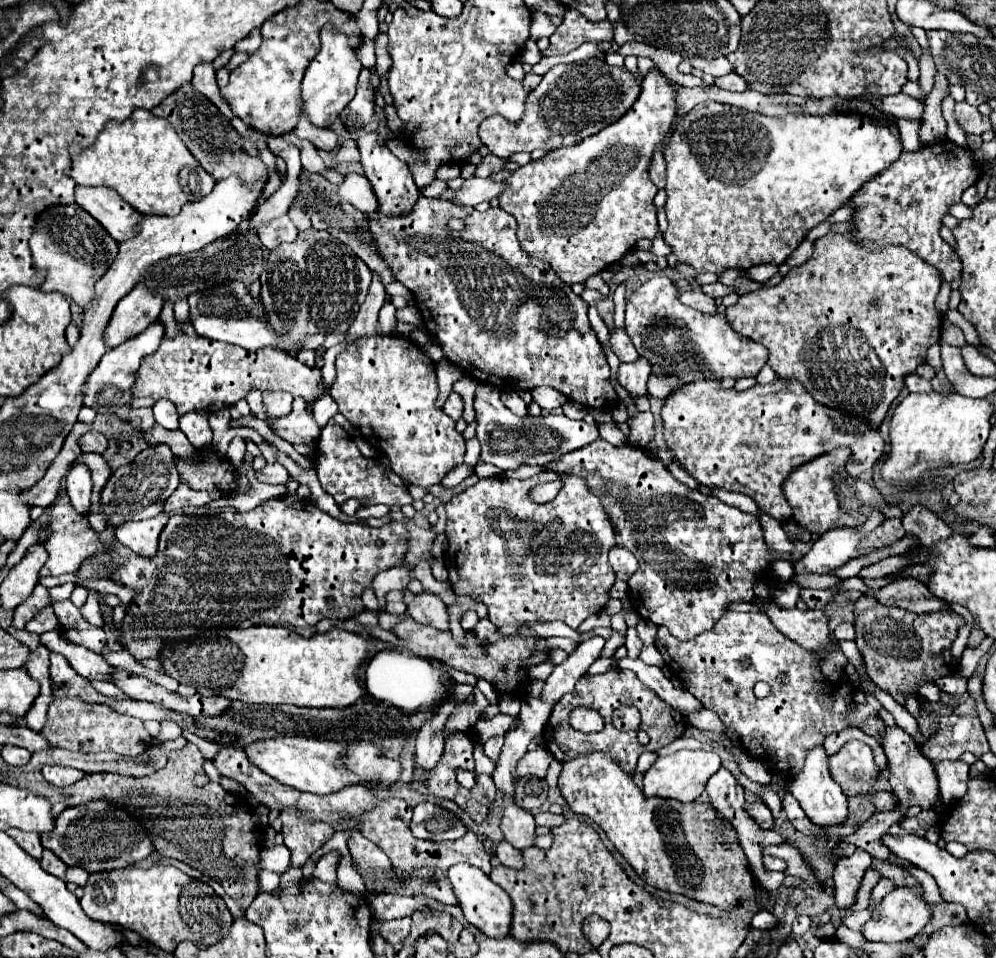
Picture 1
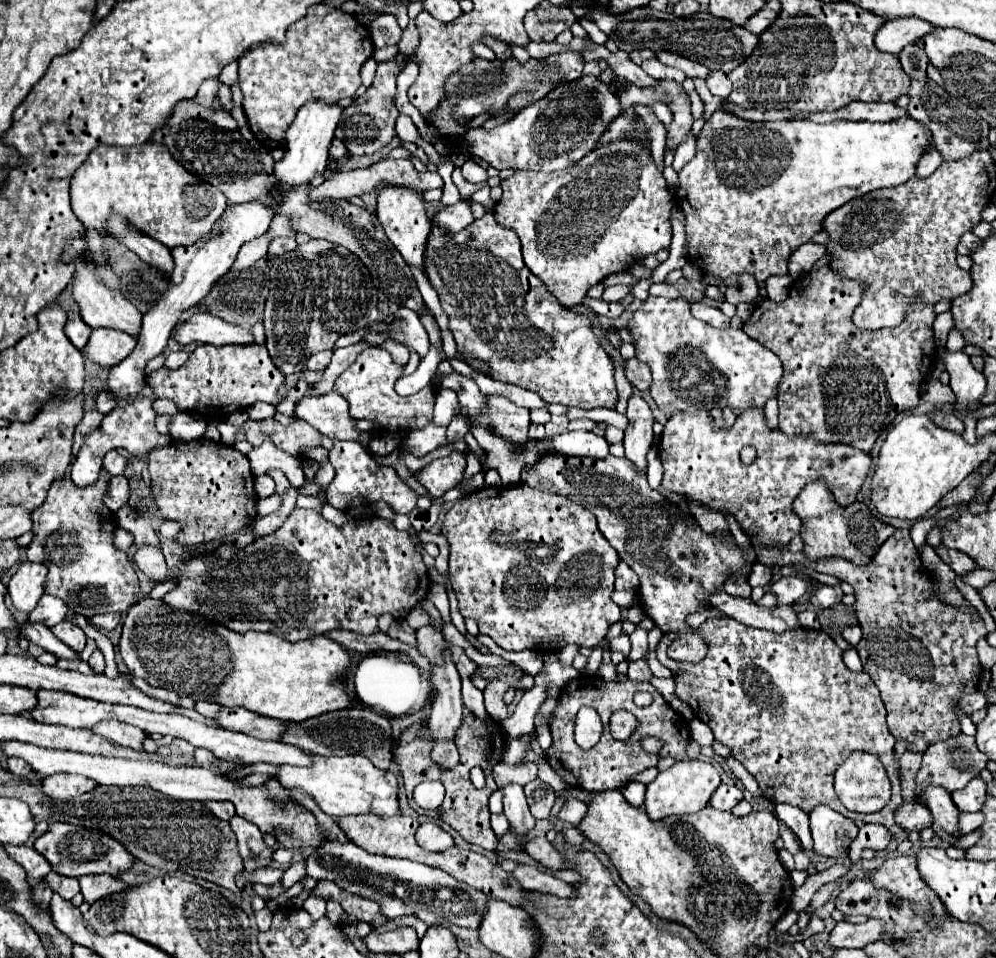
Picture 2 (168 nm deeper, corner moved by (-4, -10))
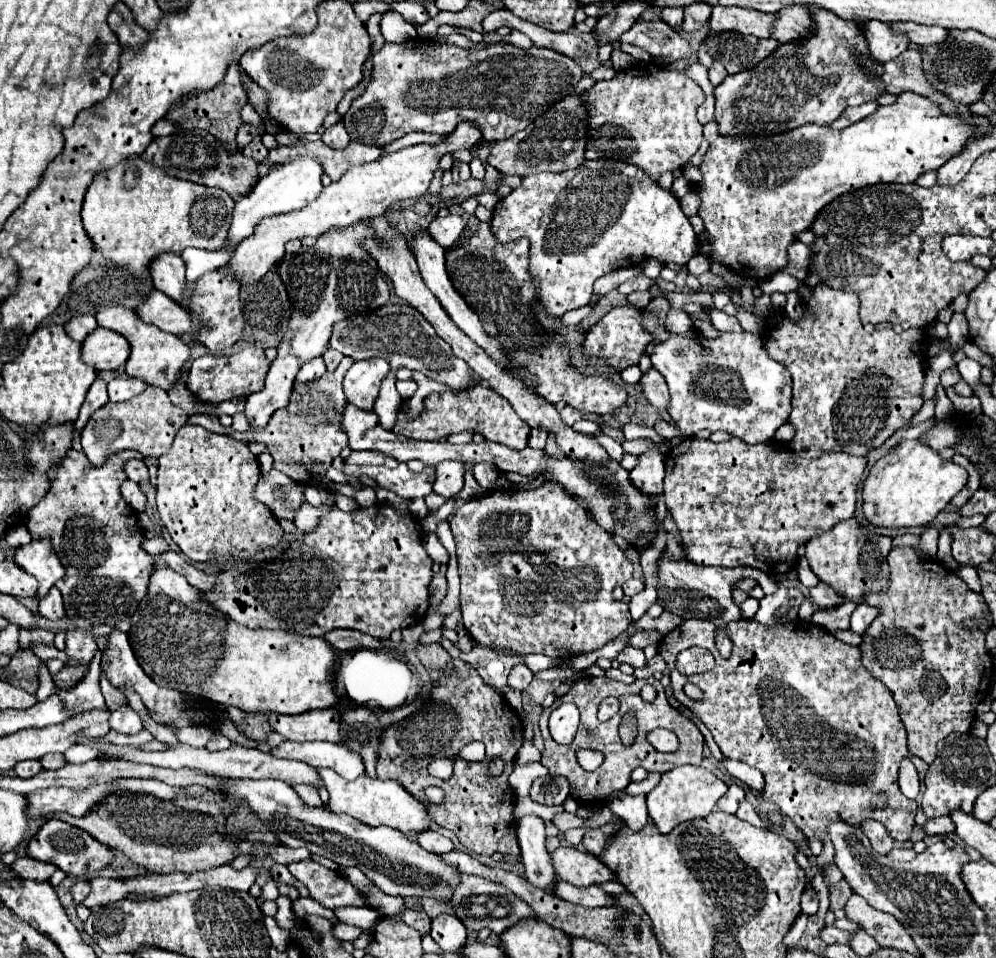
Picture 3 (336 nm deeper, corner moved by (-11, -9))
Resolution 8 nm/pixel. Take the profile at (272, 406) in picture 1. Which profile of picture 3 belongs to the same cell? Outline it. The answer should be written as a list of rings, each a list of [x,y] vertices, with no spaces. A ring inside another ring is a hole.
[[[322,358],[308,360],[308,362],[300,368],[300,372],[298,372],[298,376],[296,376],[296,382],[312,382],[314,378],[322,376],[324,372],[326,372],[326,366],[324,366],[324,360],[322,360]]]

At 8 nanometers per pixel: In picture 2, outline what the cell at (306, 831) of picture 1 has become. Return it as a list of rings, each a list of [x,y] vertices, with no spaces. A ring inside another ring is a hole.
[[[299,857],[297,861],[291,863],[291,867],[285,871],[285,877],[283,877],[281,885],[283,885],[285,889],[289,889],[289,887],[291,887],[295,881],[299,881],[301,877],[305,877],[305,857]]]

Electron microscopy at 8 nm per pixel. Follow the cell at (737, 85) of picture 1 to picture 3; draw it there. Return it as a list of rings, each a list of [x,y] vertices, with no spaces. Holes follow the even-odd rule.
[[[714,60],[714,64],[710,66],[710,82],[712,82],[714,86],[718,86],[726,76],[728,76],[726,68],[724,68],[718,60]]]

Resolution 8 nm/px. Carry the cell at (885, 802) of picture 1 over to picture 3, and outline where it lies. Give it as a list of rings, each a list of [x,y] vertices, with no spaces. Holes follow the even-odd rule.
[[[940,816],[940,818],[936,818],[936,820],[928,820],[928,822],[924,824],[924,830],[926,830],[926,834],[948,836],[948,834],[954,834],[956,824],[952,822],[950,816]]]

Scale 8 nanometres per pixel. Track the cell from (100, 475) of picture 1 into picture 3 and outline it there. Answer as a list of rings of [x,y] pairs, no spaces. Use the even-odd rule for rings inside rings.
[[[126,480],[122,484],[122,498],[126,500],[128,506],[132,506],[136,512],[144,512],[144,506],[146,506],[146,496],[144,492],[140,490],[140,486],[132,480]]]

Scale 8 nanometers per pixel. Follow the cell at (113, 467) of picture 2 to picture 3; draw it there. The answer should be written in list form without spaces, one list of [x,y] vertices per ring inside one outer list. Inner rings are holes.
[[[132,460],[132,462],[128,462],[126,464],[126,474],[128,474],[128,478],[130,480],[134,480],[134,482],[148,482],[148,468],[146,468],[146,464],[142,462],[142,460]]]

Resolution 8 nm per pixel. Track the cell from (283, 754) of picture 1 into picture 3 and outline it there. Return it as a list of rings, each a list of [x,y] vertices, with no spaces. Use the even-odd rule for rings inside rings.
[[[318,770],[324,786],[330,794],[330,804],[328,808],[336,814],[348,814],[356,820],[360,820],[362,824],[368,826],[390,826],[396,828],[404,834],[410,832],[424,832],[430,830],[430,814],[426,810],[426,806],[422,802],[418,802],[414,796],[410,796],[404,788],[400,788],[400,784],[396,784],[394,780],[380,780],[380,778],[370,778],[370,776],[360,776],[354,782],[344,780],[342,776],[338,776],[332,770]]]

